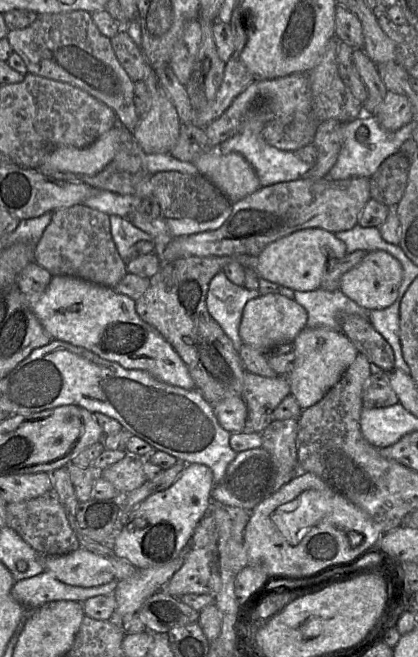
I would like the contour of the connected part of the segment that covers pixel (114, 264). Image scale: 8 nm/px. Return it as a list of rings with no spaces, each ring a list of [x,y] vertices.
[[[83,204],[52,212],[51,222],[35,245],[34,262],[46,269],[52,276],[74,276],[109,288],[114,288],[127,274],[127,263],[121,259],[112,239],[109,215]]]

